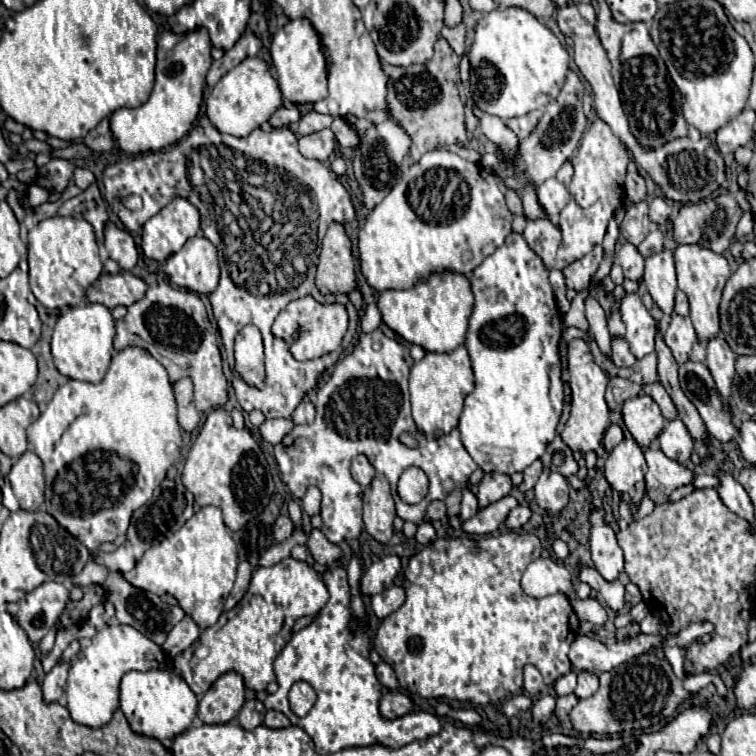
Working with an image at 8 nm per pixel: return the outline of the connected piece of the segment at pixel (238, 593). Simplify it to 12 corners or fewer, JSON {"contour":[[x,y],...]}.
{"contour":[[240,562],[234,588],[228,596],[226,612],[242,600],[250,586],[252,566]]}

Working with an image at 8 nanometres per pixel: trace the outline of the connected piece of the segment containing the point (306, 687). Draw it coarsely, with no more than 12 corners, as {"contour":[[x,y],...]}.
{"contour":[[308,682],[290,688],[290,708],[306,716],[316,702],[316,692]]}

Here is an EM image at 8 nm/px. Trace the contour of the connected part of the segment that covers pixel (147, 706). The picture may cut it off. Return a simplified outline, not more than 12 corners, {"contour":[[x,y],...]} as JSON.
{"contour":[[168,670],[128,672],[120,708],[136,734],[190,728],[198,700]]}

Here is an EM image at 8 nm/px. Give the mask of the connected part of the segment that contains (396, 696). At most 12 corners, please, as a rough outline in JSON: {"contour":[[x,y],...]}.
{"contour":[[402,692],[380,698],[380,714],[386,720],[412,710],[412,700]]}

